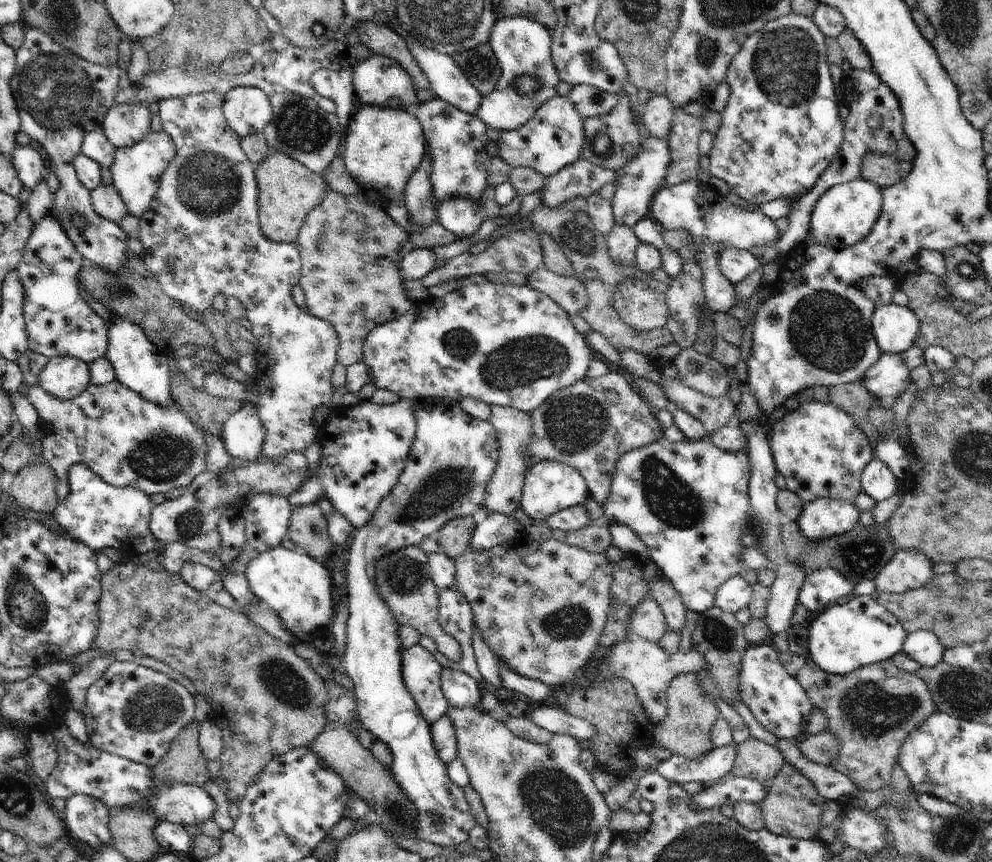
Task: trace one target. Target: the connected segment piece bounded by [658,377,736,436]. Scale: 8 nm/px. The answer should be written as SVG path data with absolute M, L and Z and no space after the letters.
M664 377L663 380L663 384L658 385L667 399L704 424L708 436L724 425L734 423L735 402L728 393L721 397L709 397L686 386L680 378Z

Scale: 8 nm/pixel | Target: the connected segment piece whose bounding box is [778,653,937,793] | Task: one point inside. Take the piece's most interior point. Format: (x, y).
(872, 710)

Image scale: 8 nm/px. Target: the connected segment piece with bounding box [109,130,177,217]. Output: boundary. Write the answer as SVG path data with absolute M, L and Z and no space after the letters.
M164 130L157 133L150 132L140 142L116 149L114 160L109 168L113 176L113 185L123 198L130 215L141 217L148 210L158 192L159 178L175 157L176 151L172 137Z

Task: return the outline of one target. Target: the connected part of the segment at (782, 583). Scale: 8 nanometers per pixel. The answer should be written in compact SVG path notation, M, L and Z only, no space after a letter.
M782 562L777 566L777 576L771 585L764 624L773 638L785 633L793 625L792 615L799 603L799 590L808 573L802 567Z

